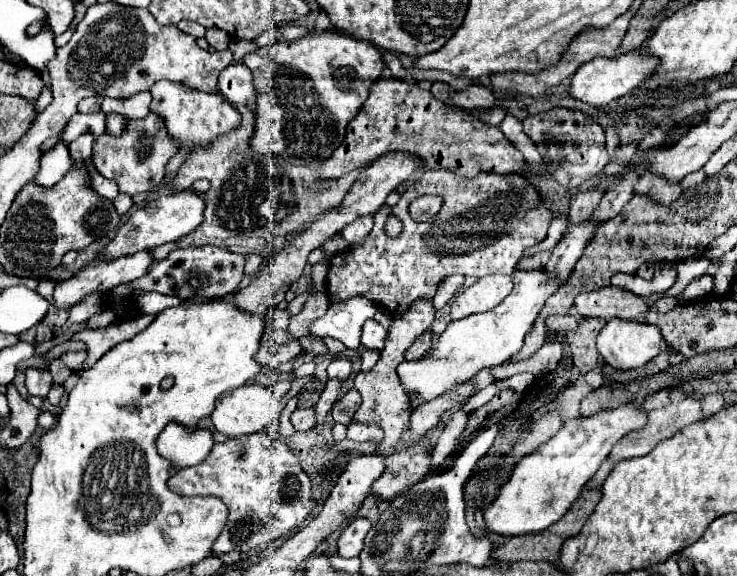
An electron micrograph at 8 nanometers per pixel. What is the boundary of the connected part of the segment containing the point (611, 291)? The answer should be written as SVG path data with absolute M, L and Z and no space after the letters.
M601 287L589 293L579 293L575 297L575 307L583 317L599 317L599 319L635 319L643 321L651 311L645 297L639 297L621 287Z

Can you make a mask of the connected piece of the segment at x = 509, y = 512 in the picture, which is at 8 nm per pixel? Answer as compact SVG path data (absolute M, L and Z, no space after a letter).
M633 403L619 405L617 409L605 409L591 417L565 421L555 437L545 441L531 455L525 455L515 465L509 481L501 485L497 497L485 505L483 521L487 529L503 537L513 537L539 533L559 521L579 497L583 485L595 475L599 465L611 453L613 445L623 435L641 429L645 423L647 413Z

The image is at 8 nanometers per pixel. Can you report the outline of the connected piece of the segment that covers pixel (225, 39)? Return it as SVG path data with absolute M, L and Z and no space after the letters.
M207 29L207 33L205 33L205 39L207 39L207 43L211 45L211 47L215 47L217 51L221 49L227 49L227 45L229 45L229 35L227 35L227 31L223 31L223 29Z

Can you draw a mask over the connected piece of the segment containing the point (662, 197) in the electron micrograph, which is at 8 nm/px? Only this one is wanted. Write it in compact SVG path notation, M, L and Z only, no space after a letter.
M645 171L635 185L635 193L649 195L659 203L673 203L683 193L683 189L679 183L667 183L667 179L651 175L651 171Z

